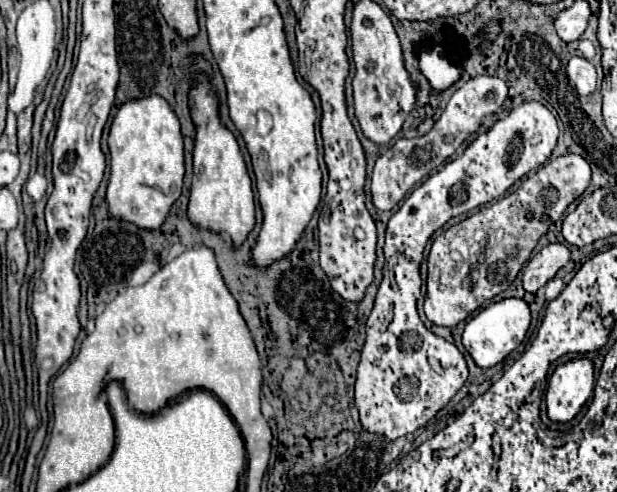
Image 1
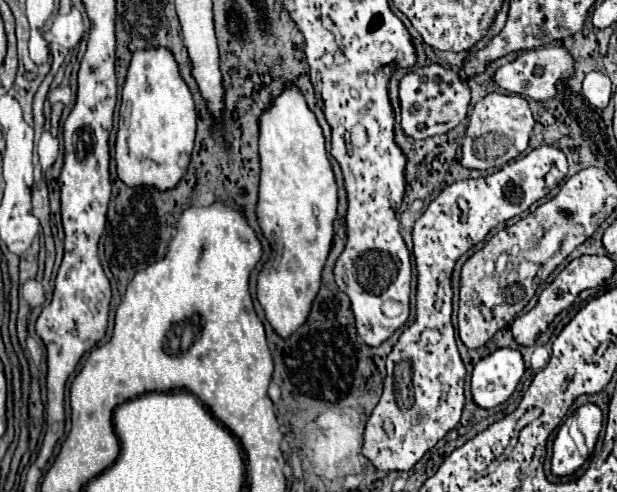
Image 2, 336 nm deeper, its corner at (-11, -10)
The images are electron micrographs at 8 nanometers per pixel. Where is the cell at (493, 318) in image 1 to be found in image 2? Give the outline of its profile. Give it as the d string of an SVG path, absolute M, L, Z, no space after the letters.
M500 348L482 358L472 372L472 398L478 408L490 410L506 402L524 374L524 360L518 350Z

